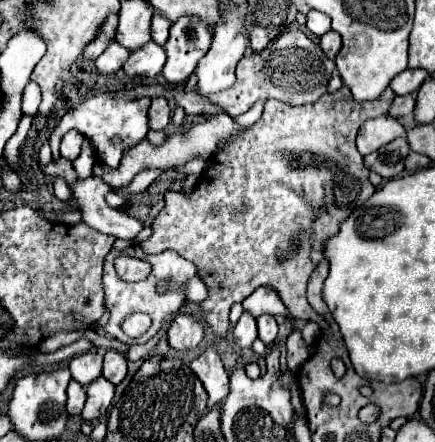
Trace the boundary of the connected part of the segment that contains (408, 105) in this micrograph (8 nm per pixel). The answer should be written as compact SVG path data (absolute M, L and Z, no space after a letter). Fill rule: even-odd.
M406 94L406 96L396 96L390 108L392 116L410 116L416 108L416 94Z

